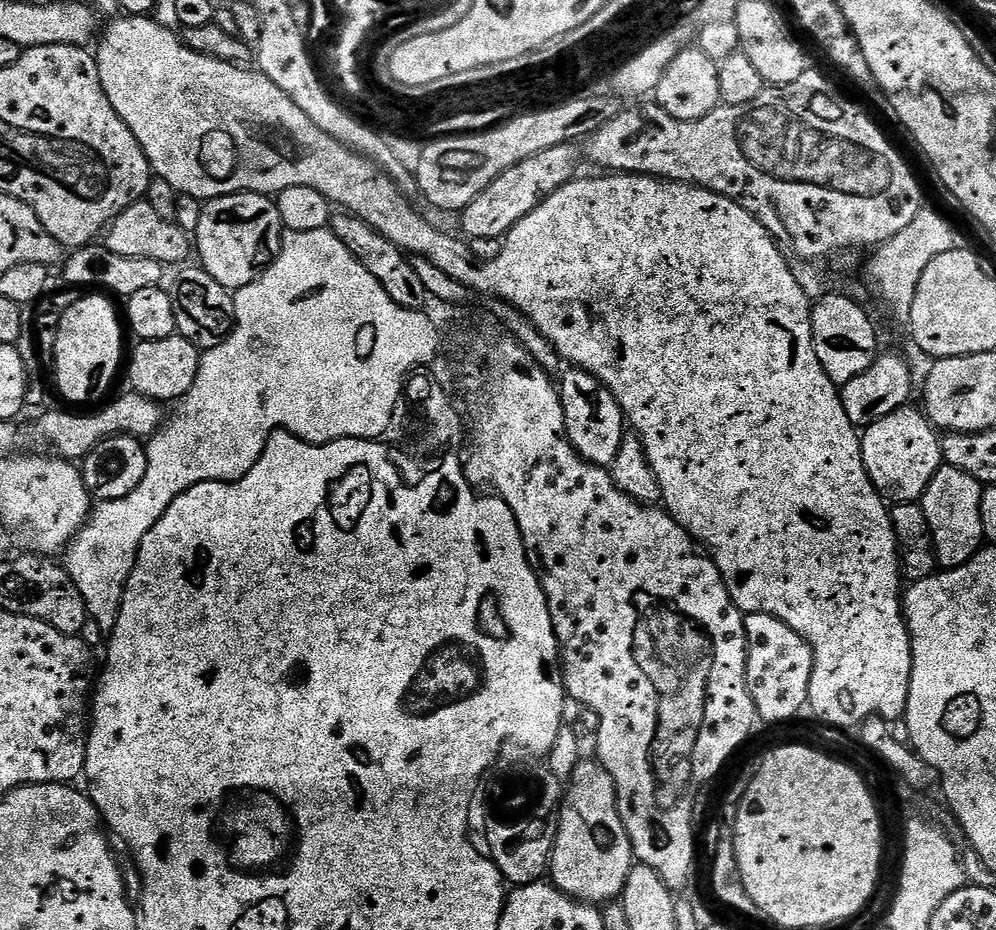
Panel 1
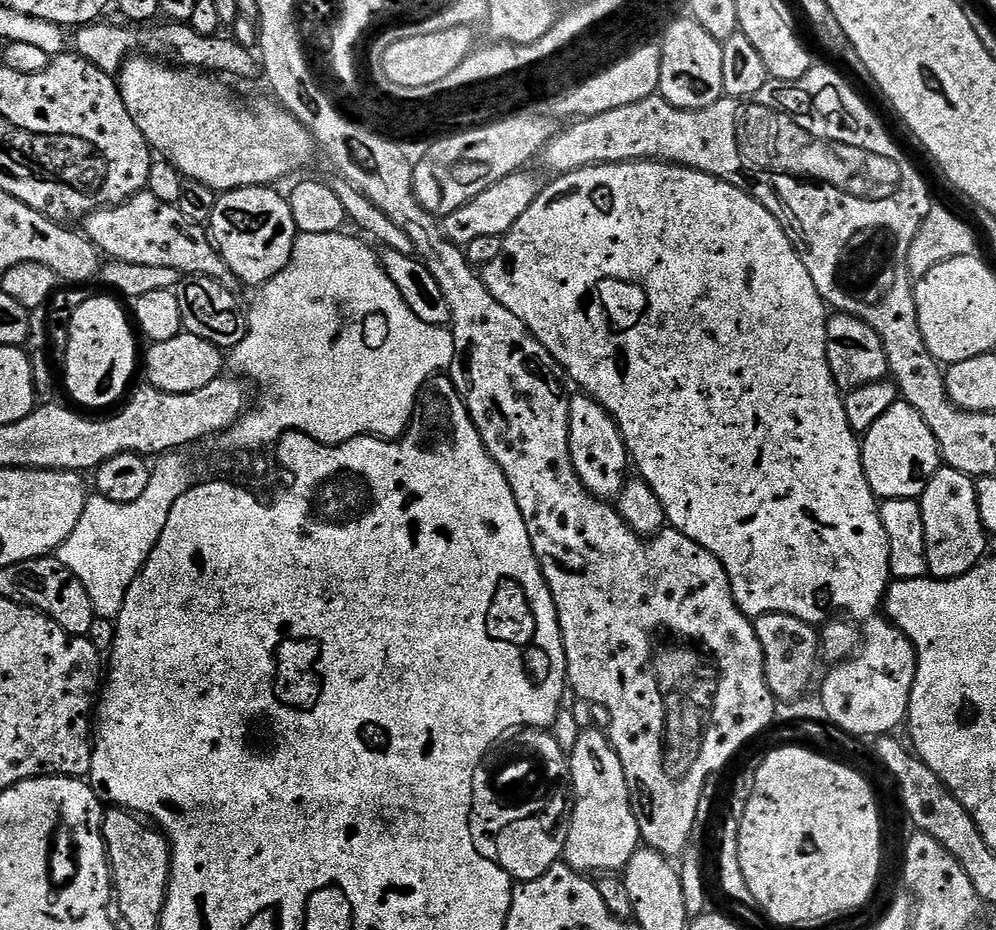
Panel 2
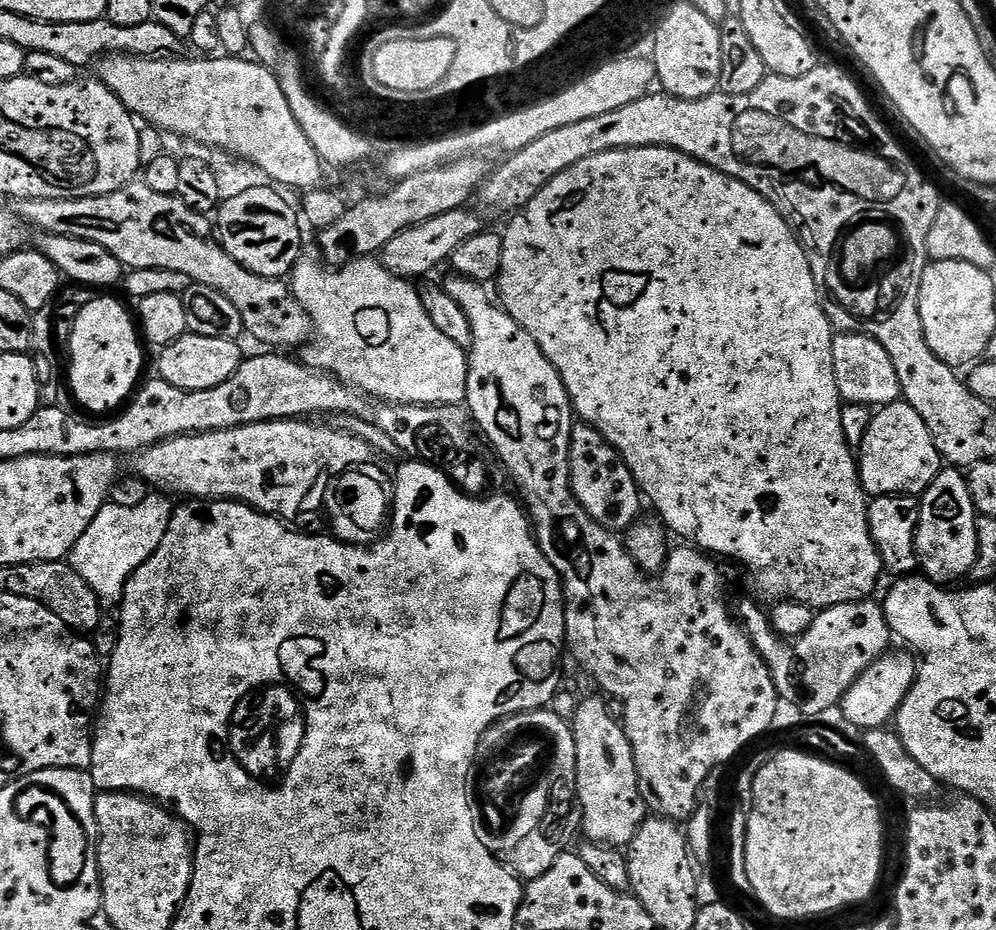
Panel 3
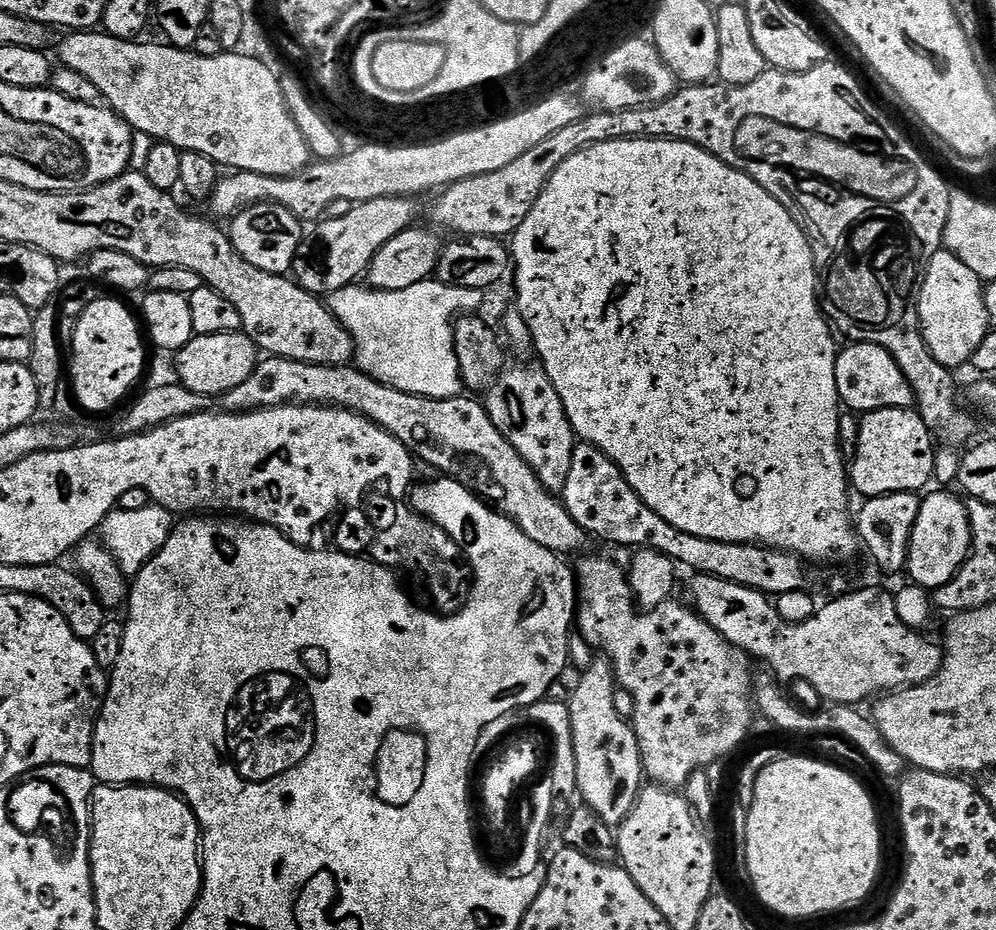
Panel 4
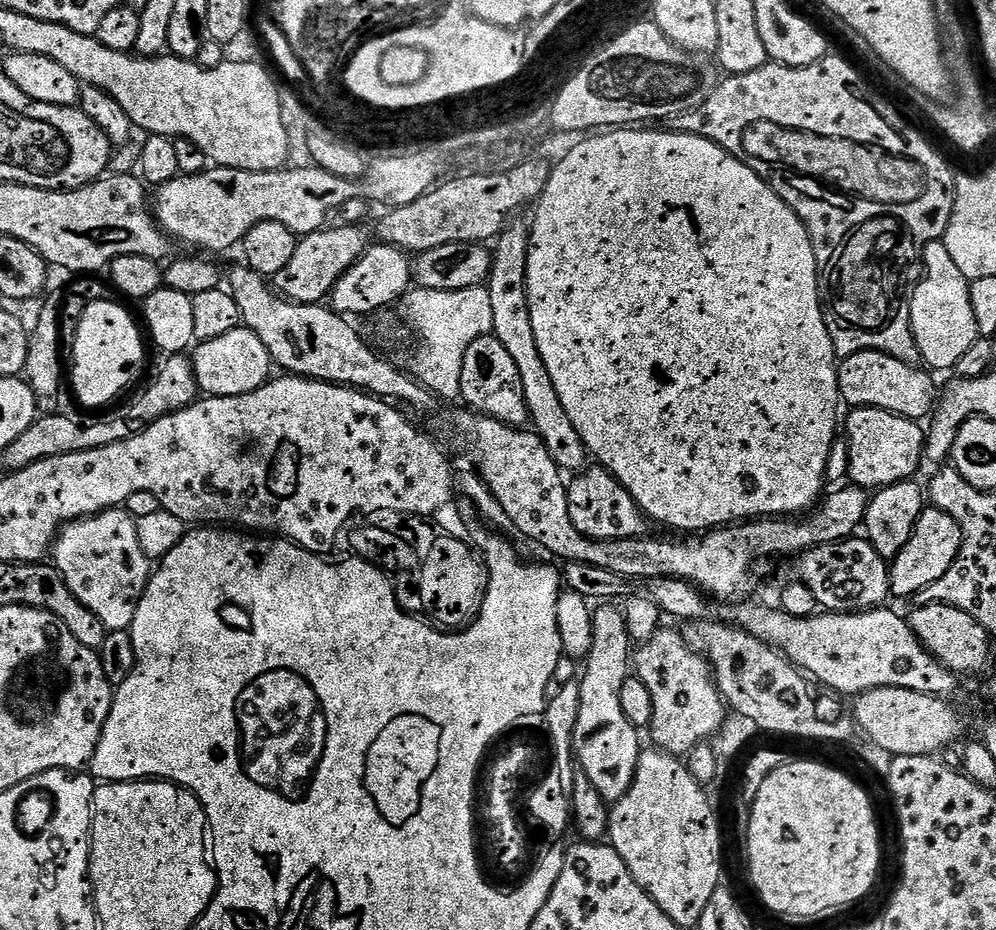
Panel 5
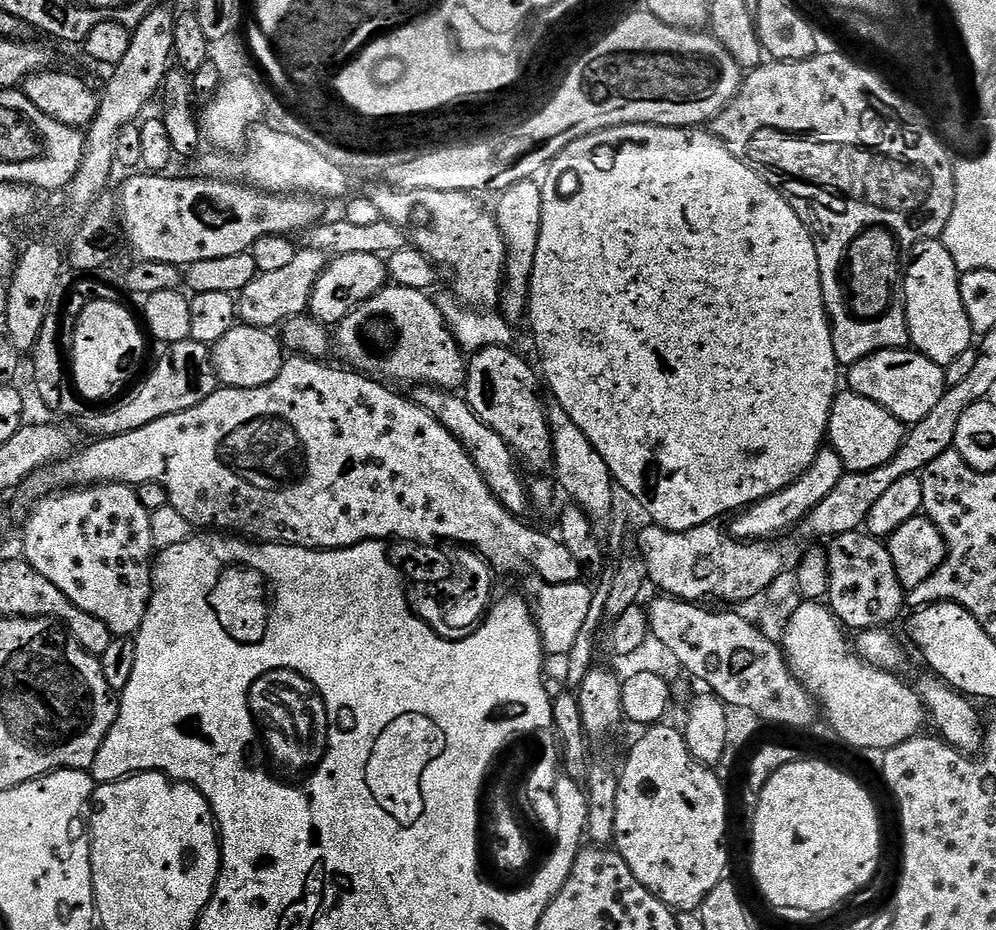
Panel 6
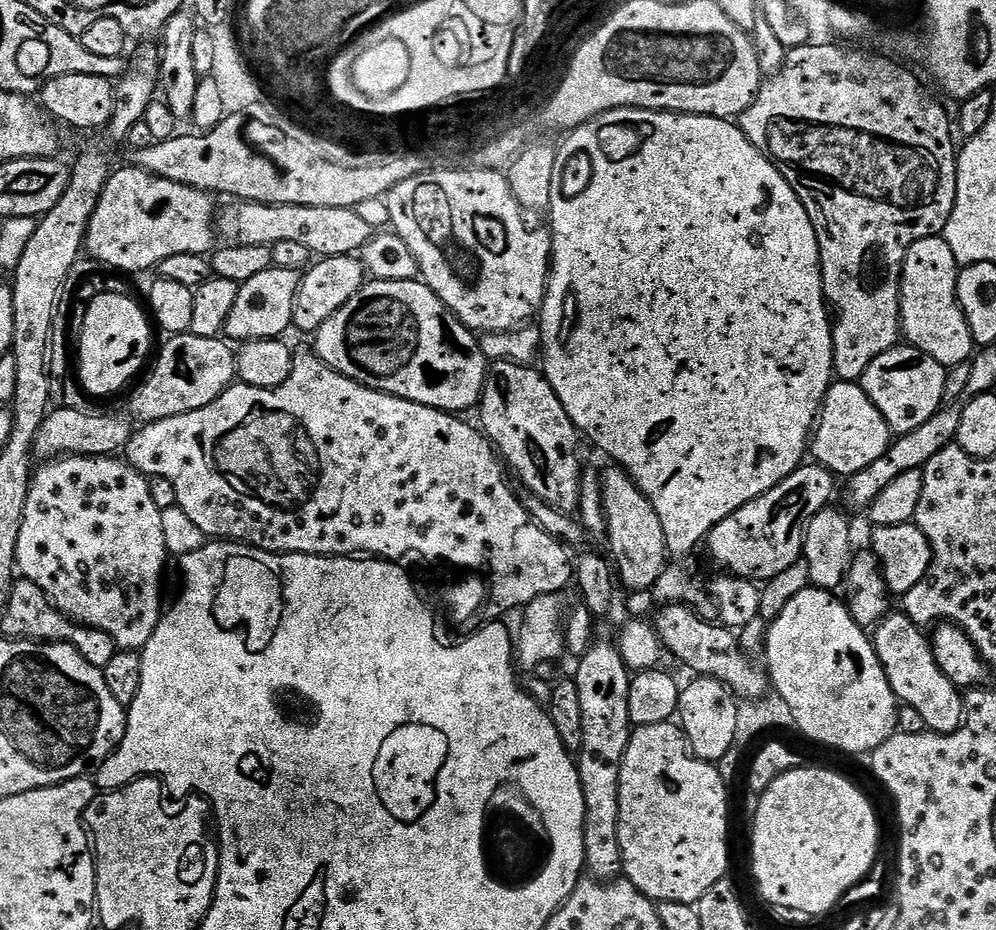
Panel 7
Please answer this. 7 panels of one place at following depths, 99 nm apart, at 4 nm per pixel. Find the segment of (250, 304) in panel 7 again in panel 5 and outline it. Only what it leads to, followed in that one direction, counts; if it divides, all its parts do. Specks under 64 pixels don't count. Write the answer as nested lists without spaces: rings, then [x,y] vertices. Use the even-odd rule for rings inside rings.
[[[325,226],[319,232],[308,232],[296,241],[294,258],[278,270],[274,277],[274,287],[281,296],[292,300],[295,304],[318,304],[327,301],[332,294],[332,287],[358,262],[358,258],[369,247],[370,240],[364,237],[363,227]]]

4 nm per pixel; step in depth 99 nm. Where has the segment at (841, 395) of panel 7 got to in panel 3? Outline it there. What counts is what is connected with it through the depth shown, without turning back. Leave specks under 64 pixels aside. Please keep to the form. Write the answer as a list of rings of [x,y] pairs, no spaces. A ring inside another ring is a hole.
[[[897,402],[885,404],[871,417],[864,440],[858,447],[858,467],[860,485],[869,497],[919,497],[942,470],[942,461],[926,422],[918,418],[918,410],[909,404]]]

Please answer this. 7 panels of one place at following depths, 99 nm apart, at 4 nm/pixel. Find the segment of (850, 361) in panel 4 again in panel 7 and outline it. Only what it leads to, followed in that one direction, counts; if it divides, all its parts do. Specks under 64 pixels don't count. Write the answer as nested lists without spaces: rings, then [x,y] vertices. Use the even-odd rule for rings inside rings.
[[[897,346],[886,354],[878,354],[878,358],[874,358],[870,366],[866,366],[858,383],[870,398],[870,402],[878,406],[882,418],[886,418],[893,433],[905,436],[918,430],[918,426],[930,422],[930,418],[934,418],[941,411],[945,403],[947,377],[948,369],[926,353],[911,346]]]

